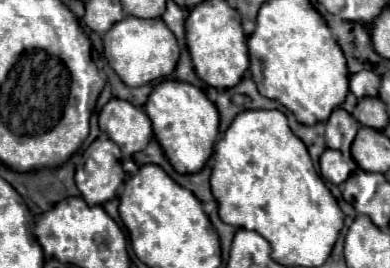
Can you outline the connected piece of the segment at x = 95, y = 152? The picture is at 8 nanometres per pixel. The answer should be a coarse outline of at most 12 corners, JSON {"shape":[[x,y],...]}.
{"shape":[[101,133],[75,173],[87,205],[113,199],[125,171],[117,145]]}

